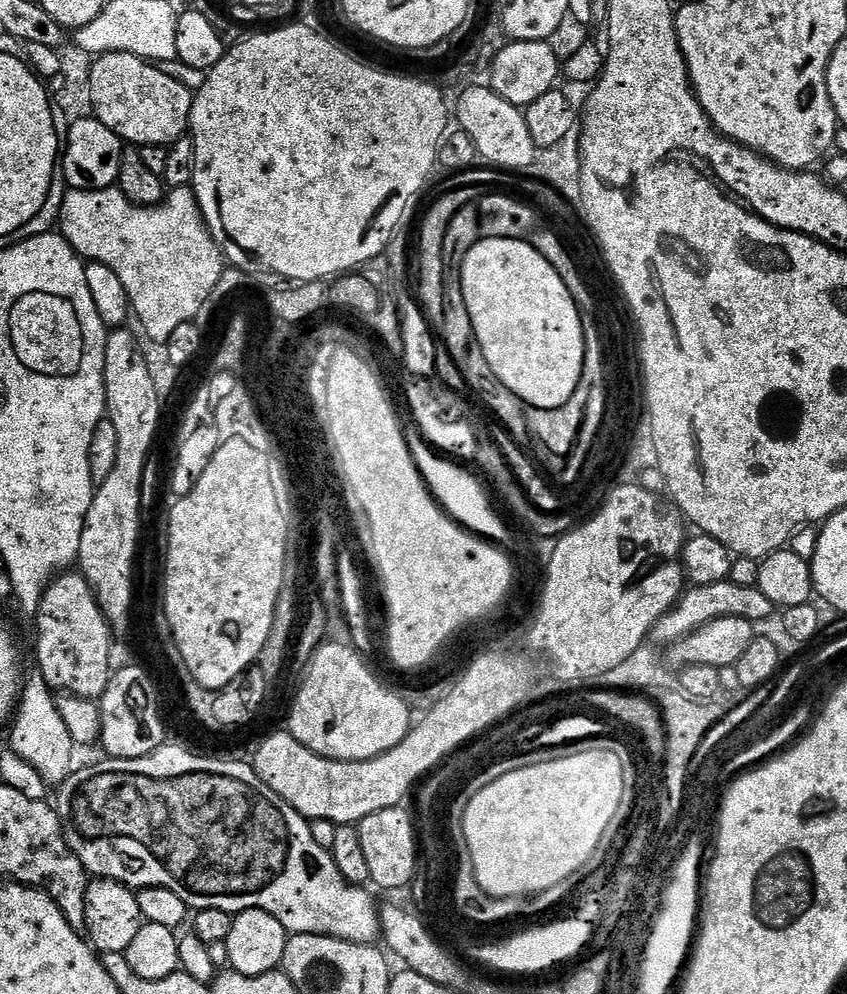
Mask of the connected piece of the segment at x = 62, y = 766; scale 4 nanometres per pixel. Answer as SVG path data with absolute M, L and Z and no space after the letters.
M38 670L25 677L13 726L9 749L33 766L48 786L58 786L69 776L74 768L72 756L76 752L76 745L57 710L53 691Z

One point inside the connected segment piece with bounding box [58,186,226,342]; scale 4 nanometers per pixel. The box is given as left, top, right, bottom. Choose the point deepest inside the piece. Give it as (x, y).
(167, 260)

